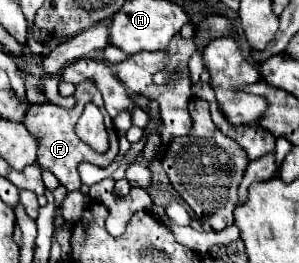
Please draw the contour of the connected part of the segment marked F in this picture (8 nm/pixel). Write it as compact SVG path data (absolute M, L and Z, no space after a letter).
M83 80L77 84L77 90L75 90L75 100L77 104L69 110L65 110L63 106L57 106L53 102L39 102L39 104L33 104L25 116L25 128L27 132L31 132L35 138L37 138L37 162L51 170L59 182L67 188L67 190L79 190L81 188L81 180L79 180L79 174L77 174L77 167L82 162L91 162L99 168L107 168L115 156L117 156L117 150L119 150L119 142L117 142L117 132L113 128L113 122L107 111L102 107L102 114L104 115L104 124L109 132L109 148L105 152L95 152L89 144L85 144L83 140L80 140L75 133L75 125L77 122L77 114L83 110L83 106L89 102L89 92L91 92L91 82L93 80Z

